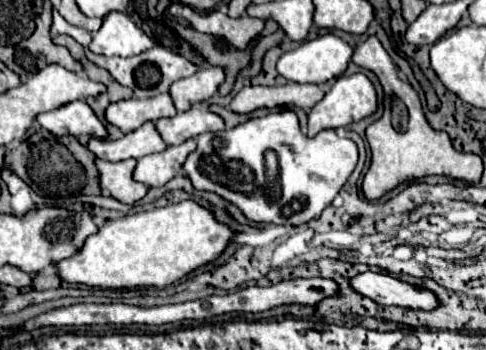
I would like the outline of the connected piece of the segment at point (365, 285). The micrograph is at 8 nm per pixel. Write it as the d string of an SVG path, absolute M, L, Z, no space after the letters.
M374 271L358 273L356 277L350 279L350 287L356 293L380 305L398 305L404 309L424 309L424 311L438 307L436 295L430 293L428 289L418 289L386 273L374 273Z

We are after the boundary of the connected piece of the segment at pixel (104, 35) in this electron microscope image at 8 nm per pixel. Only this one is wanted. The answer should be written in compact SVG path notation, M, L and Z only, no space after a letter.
M112 11L104 17L102 27L96 31L92 43L88 45L92 53L100 55L118 55L118 57L132 57L146 49L150 49L154 41L136 27L126 13Z

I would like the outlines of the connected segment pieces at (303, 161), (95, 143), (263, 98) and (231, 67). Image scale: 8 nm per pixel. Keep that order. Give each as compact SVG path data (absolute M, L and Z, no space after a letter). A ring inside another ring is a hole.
M284 109L270 113L260 119L250 119L244 125L238 125L234 129L218 133L202 133L196 137L196 149L188 155L184 161L182 169L192 181L194 189L198 191L210 191L226 199L228 203L234 203L248 221L254 223L274 223L274 225L302 225L308 223L310 219L320 217L320 213L334 201L334 197L340 193L348 177L352 175L354 167L358 163L358 149L356 143L348 137L338 137L334 129L320 131L316 137L306 137L300 131L298 117L294 111ZM268 149L274 149L278 153L278 193L272 191L270 179L266 177L266 163L264 163L264 153Z
M146 121L136 131L124 135L118 141L106 141L92 137L86 145L98 159L108 161L124 161L124 159L140 159L150 153L158 153L166 149L166 143L162 141L160 133L156 131L152 121Z
M286 83L276 87L250 85L236 93L236 97L230 101L230 109L234 113L250 113L258 107L268 107L268 109L300 107L304 111L310 111L322 97L324 91L318 85L298 85L298 83Z
M176 25L176 31L198 53L202 53L210 65L216 65L216 67L222 67L224 69L226 81L220 85L218 91L220 91L220 95L228 95L232 91L232 87L234 87L236 75L250 63L250 47L240 51L234 45L228 45L228 41L224 41L222 37L204 35L204 33L198 33L192 27Z

